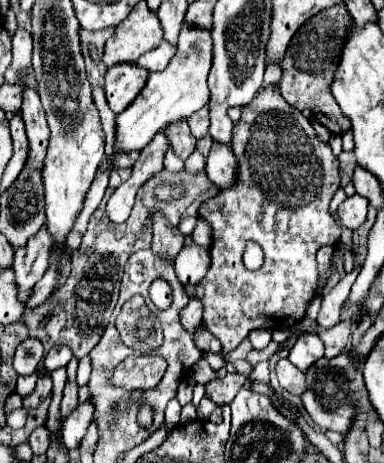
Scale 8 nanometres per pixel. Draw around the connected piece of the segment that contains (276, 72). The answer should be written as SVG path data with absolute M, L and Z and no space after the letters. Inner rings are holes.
M269 64L267 72L265 72L265 80L261 84L261 90L267 88L267 86L279 86L279 80L281 80L281 66L279 64Z

